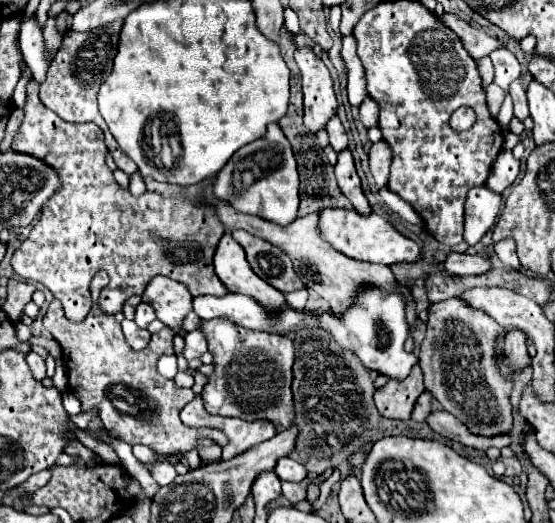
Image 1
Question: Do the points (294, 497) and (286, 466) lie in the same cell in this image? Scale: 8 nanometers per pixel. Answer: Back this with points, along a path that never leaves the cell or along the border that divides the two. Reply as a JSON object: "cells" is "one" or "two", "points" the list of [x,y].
{"cells":"two","points":[[281,480],[300,483],[307,478]]}

